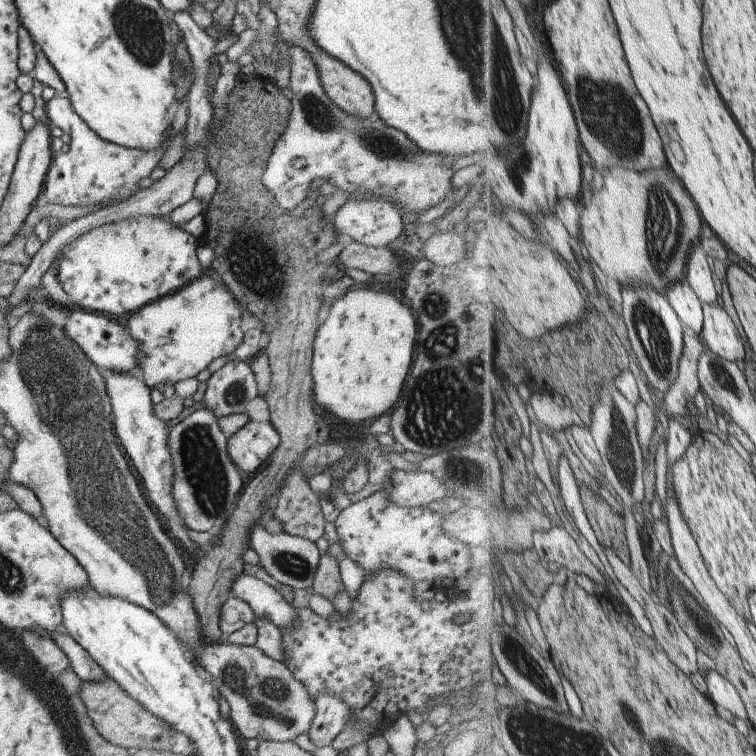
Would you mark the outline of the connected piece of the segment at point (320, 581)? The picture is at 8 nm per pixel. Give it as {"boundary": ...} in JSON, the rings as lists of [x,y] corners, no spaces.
{"boundary":[[[327,553],[320,554],[318,568],[313,574],[312,588],[320,596],[324,596],[330,601],[334,600],[334,596],[338,596],[345,589],[340,579],[340,570],[336,558]]]}

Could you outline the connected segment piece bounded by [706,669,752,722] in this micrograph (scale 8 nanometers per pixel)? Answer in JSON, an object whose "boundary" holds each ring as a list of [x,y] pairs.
{"boundary":[[[716,669],[710,670],[706,678],[708,678],[709,694],[716,705],[727,708],[736,718],[742,718],[745,722],[752,720],[746,702],[732,681],[726,680]]]}

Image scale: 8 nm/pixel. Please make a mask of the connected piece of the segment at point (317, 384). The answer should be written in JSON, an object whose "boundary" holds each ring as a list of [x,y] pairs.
{"boundary":[[[357,284],[343,298],[330,306],[324,324],[317,329],[312,344],[312,396],[318,408],[325,408],[340,422],[359,423],[378,418],[398,402],[402,384],[410,372],[416,342],[416,318],[395,295],[374,290],[368,284]]]}

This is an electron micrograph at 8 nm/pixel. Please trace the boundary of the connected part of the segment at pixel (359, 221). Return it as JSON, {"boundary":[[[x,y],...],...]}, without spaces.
{"boundary":[[[350,200],[343,204],[335,214],[334,229],[349,241],[359,242],[371,247],[387,247],[390,242],[404,233],[401,211],[393,204],[379,200]]]}

